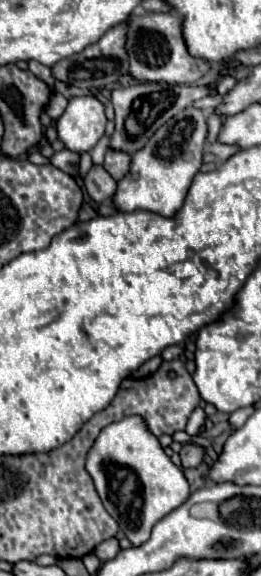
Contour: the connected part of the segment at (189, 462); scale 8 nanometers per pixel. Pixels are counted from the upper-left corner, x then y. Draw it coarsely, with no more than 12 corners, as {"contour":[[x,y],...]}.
{"contour":[[189,442],[179,456],[185,468],[197,468],[205,458],[205,448]]}

